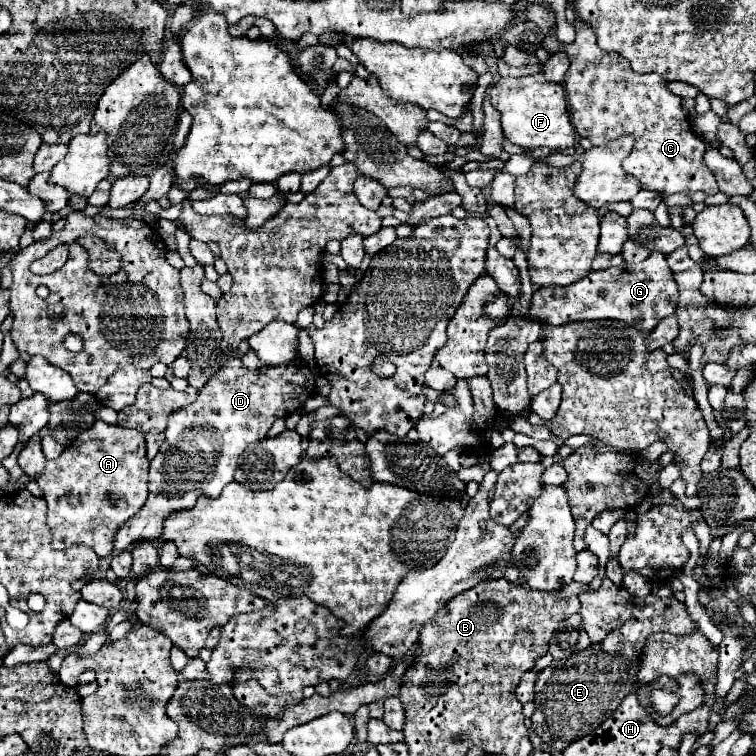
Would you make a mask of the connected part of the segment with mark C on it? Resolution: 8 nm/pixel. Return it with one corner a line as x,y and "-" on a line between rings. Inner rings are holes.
576,19
574,27
576,27
576,41
574,43
564,45
556,39
554,33
550,33
544,39
544,49
548,49
550,53
564,49
570,57
570,67
564,77
564,87
566,87
568,101
572,107
570,113
572,113
572,123
574,123
576,131
582,137
588,137
592,141
592,145
602,145
604,141
616,139
620,135
634,135
636,143
634,143
632,153
626,159
626,171
640,181
642,189
656,191
664,197
676,195
676,193
692,195
694,191
702,191
706,195
718,193
716,177
708,169
708,165
704,163
704,153
706,153
708,145
692,131
690,119
688,119
686,111
682,109
682,99
666,89
666,83
662,81
662,77
658,77
658,73
638,75
632,71
630,63
620,53
602,51
596,43
594,31
586,23

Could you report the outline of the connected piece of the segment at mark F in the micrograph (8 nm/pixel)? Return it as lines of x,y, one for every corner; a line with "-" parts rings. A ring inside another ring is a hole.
542,73
526,77
500,77
488,87
488,97
492,107
500,113
504,137
514,145
526,149
568,149
574,145
574,127
568,117
566,93
560,83
546,81

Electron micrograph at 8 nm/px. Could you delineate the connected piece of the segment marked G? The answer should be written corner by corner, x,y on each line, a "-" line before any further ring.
650,253
650,257
638,265
620,265
602,271
590,271
584,279
566,287
542,287
532,295
530,303
532,319
550,325
564,325
570,321
590,321
590,319
616,319
624,321
630,327
636,327
638,331
652,331
664,317
675,312
679,297
673,273
670,273
666,262
662,253

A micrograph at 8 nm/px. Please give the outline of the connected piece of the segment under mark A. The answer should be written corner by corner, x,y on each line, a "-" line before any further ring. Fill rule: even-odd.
96,421
90,429
78,435
72,445
54,461
46,461
46,469
38,479
48,503
48,527
52,531
54,549
66,549
70,545
86,545
94,549
98,557
114,553
114,533
142,509
148,495
148,459
144,447
144,435
134,429

